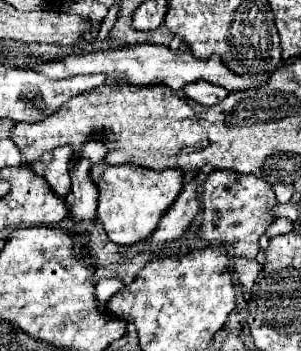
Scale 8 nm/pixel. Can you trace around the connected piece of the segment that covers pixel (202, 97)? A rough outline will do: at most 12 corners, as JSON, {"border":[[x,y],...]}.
{"border":[[205,80],[187,84],[191,100],[205,106],[219,104],[225,88]]}

